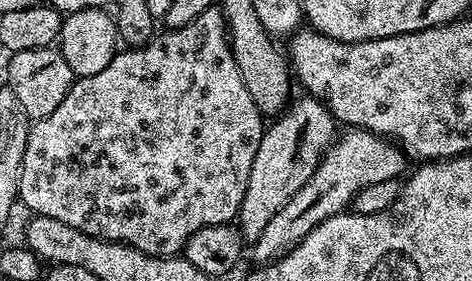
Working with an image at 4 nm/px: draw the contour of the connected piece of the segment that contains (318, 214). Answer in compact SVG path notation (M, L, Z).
M350 127L337 136L322 155L318 168L304 181L300 193L296 193L268 221L264 233L253 240L255 264L265 265L274 262L282 255L287 255L301 239L308 237L316 225L328 221L328 217L341 215L353 204L356 193L364 189L364 185L376 185L376 181L398 179L401 171L407 170L408 157L397 143L380 135L373 135L362 127Z

